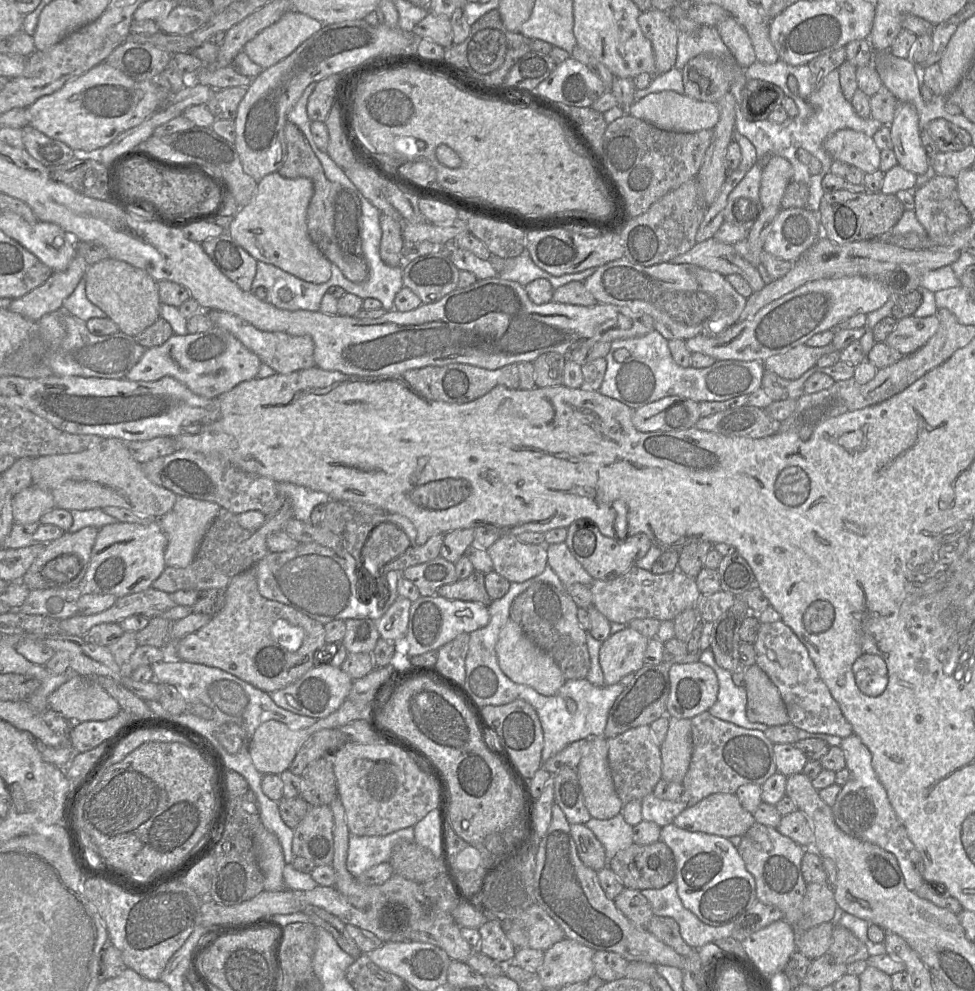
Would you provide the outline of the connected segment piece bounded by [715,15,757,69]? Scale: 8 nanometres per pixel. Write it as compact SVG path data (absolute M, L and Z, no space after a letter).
M730 15L715 27L742 69L747 69L757 60L750 37L733 16Z

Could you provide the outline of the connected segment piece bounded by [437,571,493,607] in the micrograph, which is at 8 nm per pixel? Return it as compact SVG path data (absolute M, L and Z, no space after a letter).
M478 571L466 579L441 586L437 594L449 600L479 602L486 607L493 601L485 589L484 574Z

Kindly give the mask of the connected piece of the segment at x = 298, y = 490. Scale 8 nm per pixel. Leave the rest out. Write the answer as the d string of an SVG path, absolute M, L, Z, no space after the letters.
M278 483L278 489L281 495L291 500L294 518L305 523L311 523L310 516L315 506L321 503L327 504L330 501L330 496L325 492L291 483Z

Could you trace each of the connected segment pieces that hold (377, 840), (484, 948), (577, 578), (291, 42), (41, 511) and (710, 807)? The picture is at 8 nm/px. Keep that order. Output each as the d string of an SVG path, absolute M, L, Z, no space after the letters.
M414 827L386 836L356 836L350 833L346 862L348 871L356 878L373 866L389 862L392 849L398 842L415 842Z
M487 920L478 930L481 936L478 950L481 953L501 964L513 961L516 947L508 939L498 921Z
M565 542L546 545L548 565L557 574L564 587L575 583L591 586L594 578L572 555Z
M287 11L272 25L248 41L243 52L266 69L289 56L300 44L317 33L322 24L308 15Z
M31 485L13 497L13 521L17 524L38 522L54 506L54 498L49 491Z
M716 793L688 806L674 819L673 823L689 832L703 832L730 838L742 836L755 823L755 819L752 813L742 807L735 794Z

